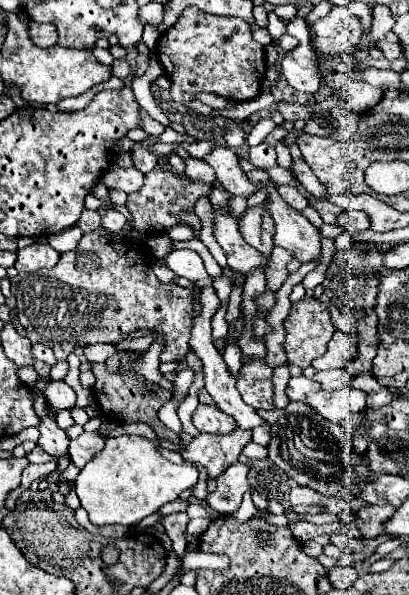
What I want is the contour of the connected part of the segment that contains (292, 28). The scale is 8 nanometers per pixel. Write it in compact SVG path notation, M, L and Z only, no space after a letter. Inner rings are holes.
M296 17L286 27L286 33L296 37L300 41L300 45L284 57L284 61L282 61L282 77L296 91L316 93L318 87L320 87L322 75L320 75L320 69L318 69L318 59L314 59L314 51L310 47L308 25L304 23L302 17Z

